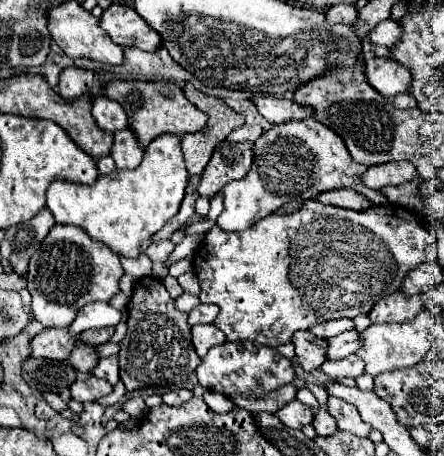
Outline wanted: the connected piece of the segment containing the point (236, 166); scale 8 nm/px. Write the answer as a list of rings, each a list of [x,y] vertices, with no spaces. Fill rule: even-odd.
[[[220,143],[212,159],[202,173],[198,193],[202,197],[214,197],[222,187],[234,179],[246,177],[252,163],[252,145],[250,143]]]

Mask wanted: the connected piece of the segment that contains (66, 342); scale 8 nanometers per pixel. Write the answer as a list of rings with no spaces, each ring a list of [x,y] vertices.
[[[42,329],[32,341],[32,357],[64,361],[72,353],[72,341],[68,329]]]

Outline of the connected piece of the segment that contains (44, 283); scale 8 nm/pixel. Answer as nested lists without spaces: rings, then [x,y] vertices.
[[[54,225],[42,241],[38,253],[30,259],[30,269],[26,275],[28,291],[32,295],[30,311],[44,327],[70,327],[76,313],[84,305],[92,301],[110,301],[120,291],[118,281],[122,275],[124,269],[120,259],[114,257],[106,245],[90,241],[82,229]]]

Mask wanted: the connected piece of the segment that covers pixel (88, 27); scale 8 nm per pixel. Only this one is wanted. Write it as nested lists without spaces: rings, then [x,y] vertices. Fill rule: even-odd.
[[[66,1],[60,5],[50,7],[48,11],[48,31],[52,35],[52,41],[70,57],[70,59],[92,59],[92,61],[104,61],[104,63],[122,63],[122,47],[112,43],[112,39],[108,37],[108,33],[104,29],[100,29],[98,19],[82,9],[82,5],[78,1]]]

